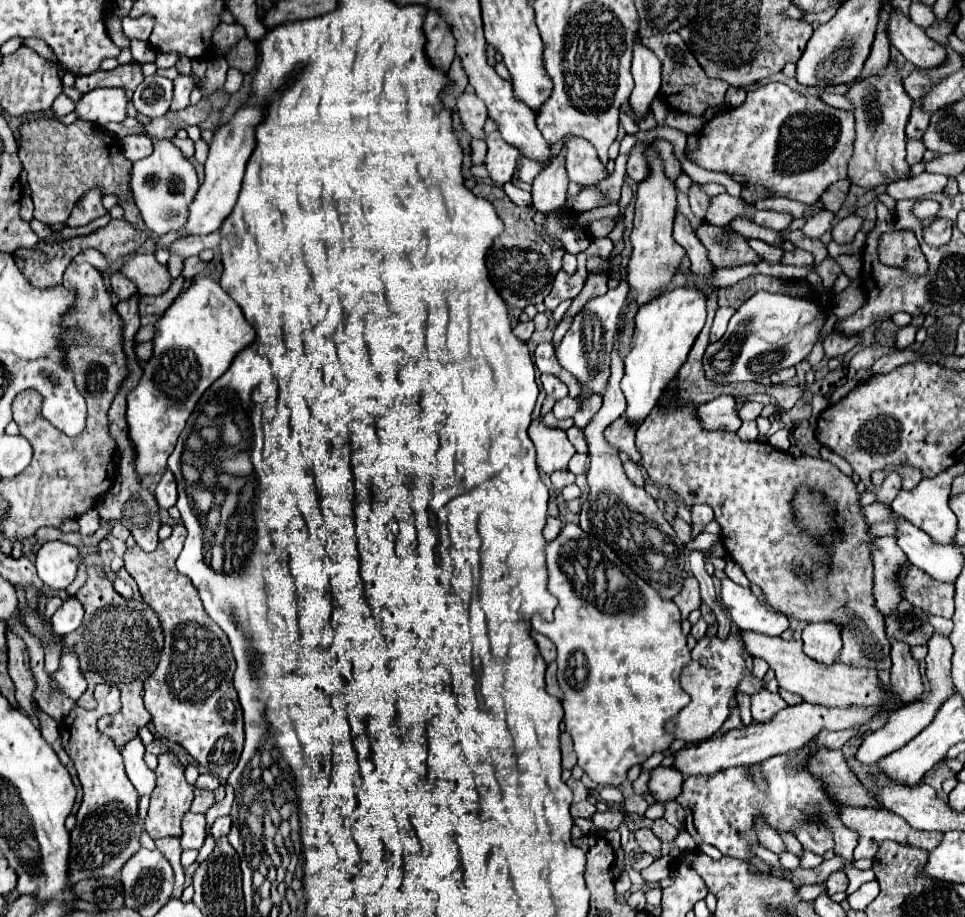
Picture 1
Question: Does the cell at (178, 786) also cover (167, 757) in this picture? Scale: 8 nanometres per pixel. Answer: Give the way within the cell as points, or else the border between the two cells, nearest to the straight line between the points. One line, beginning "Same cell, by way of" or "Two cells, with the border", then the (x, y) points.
Same cell, by way of (167, 773)

